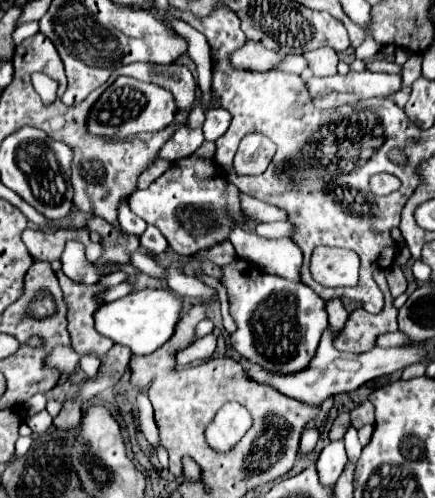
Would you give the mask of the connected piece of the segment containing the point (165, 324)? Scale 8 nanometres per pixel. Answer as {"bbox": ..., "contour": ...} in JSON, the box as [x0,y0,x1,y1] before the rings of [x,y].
{"bbox":[95,289,181,355],"contour":[[[143,289],[117,301],[103,303],[95,311],[95,329],[117,345],[125,345],[133,355],[149,355],[159,349],[175,329],[181,315],[181,299],[169,289]]]}

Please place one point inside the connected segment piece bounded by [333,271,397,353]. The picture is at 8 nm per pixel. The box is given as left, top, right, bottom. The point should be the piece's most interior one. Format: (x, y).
(362, 328)

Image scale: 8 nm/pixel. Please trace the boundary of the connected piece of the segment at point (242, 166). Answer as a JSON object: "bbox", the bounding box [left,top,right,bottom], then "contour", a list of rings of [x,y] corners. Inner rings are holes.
{"bbox":[235,133,275,175],"contour":[[[247,133],[239,143],[239,151],[235,155],[235,171],[237,175],[259,175],[267,169],[275,155],[275,143],[271,143],[261,133]]]}

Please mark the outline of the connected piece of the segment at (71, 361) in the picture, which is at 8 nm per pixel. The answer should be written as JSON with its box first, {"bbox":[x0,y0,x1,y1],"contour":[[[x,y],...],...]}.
{"bbox":[45,345,79,381],"contour":[[[57,345],[57,347],[51,349],[45,365],[49,369],[55,369],[61,375],[61,381],[65,381],[65,379],[71,379],[77,373],[79,355],[69,345]]]}

